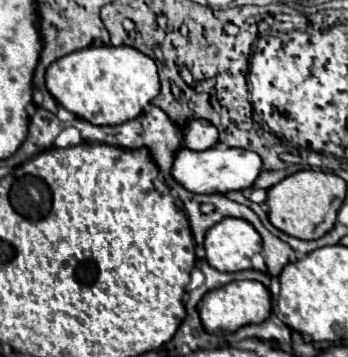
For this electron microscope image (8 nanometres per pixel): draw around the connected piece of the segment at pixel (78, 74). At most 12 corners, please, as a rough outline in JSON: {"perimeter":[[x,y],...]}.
{"perimeter":[[131,46],[71,52],[47,68],[63,108],[97,126],[137,118],[159,94]]}

